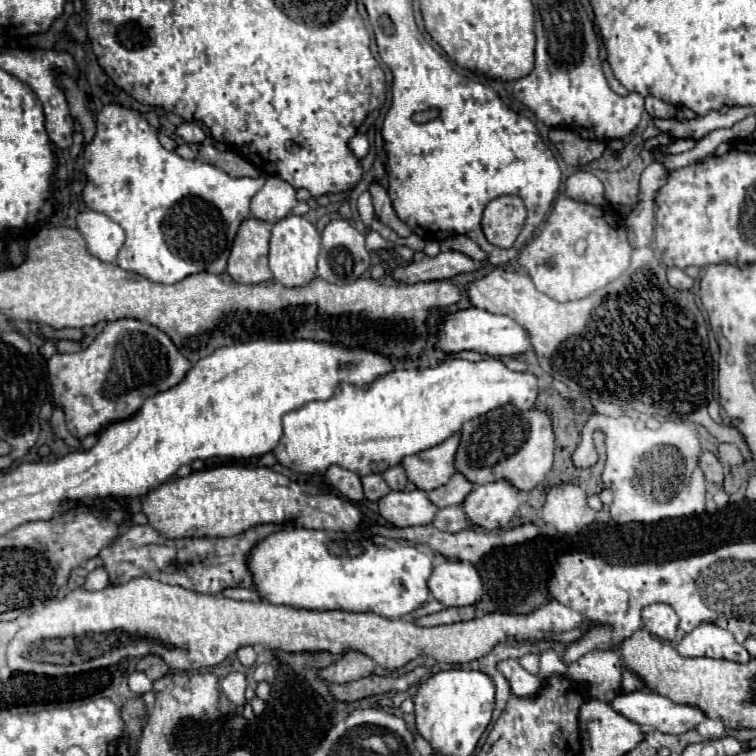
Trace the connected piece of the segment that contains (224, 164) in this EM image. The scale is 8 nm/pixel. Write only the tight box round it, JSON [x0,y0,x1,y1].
[200,146,258,178]

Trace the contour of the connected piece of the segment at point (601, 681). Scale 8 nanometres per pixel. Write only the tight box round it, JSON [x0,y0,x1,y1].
[568,650,622,702]

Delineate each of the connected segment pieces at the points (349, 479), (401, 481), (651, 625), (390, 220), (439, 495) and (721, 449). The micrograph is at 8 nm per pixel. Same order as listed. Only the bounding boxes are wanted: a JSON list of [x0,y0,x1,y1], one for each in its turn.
[[326,466,364,502],[382,466,408,490],[642,604,678,642],[368,182,410,236],[428,474,472,508],[718,444,744,466]]

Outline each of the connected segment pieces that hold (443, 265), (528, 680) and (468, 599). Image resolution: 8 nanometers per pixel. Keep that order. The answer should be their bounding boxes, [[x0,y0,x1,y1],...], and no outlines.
[[390,252,478,284],[498,660,542,698],[428,560,482,606]]

